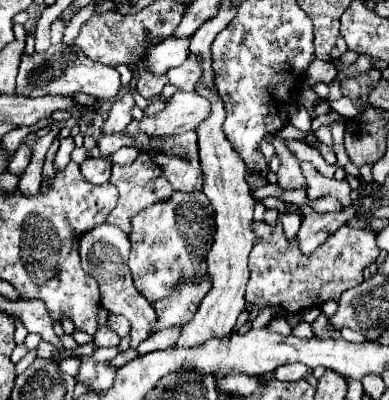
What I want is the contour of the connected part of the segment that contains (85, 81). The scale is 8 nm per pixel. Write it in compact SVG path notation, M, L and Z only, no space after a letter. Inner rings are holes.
M74 43L52 45L44 53L28 55L24 53L16 77L16 93L24 97L42 97L42 95L74 95L86 93L100 101L114 101L120 93L120 75L110 65L100 65L90 57L84 57Z

